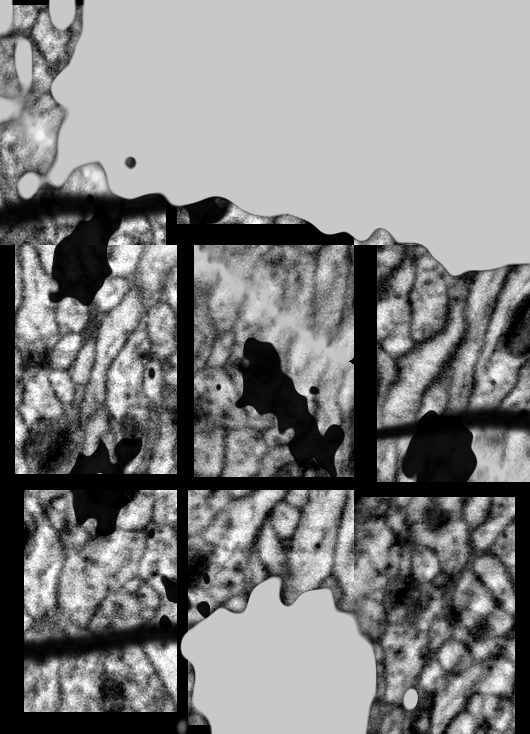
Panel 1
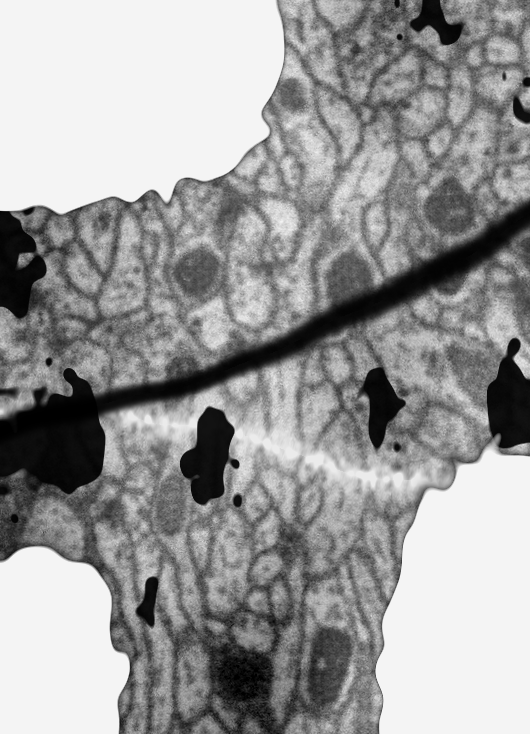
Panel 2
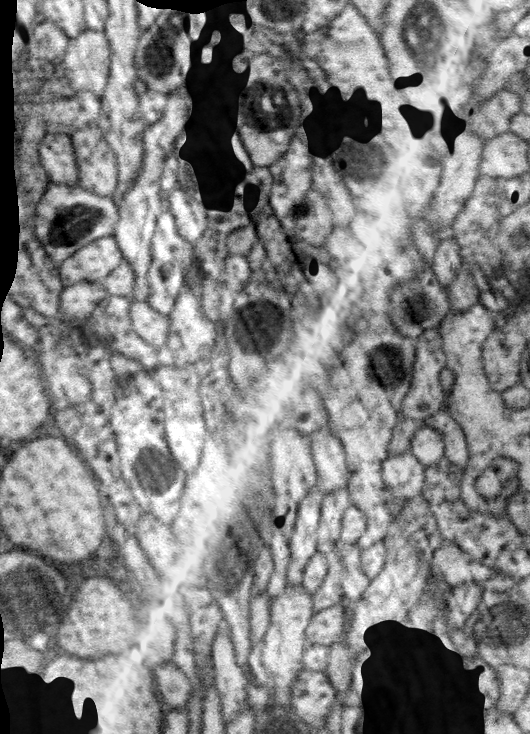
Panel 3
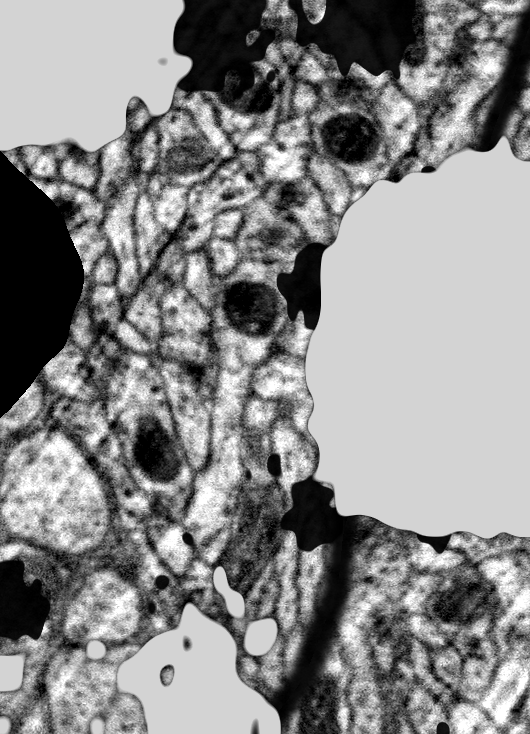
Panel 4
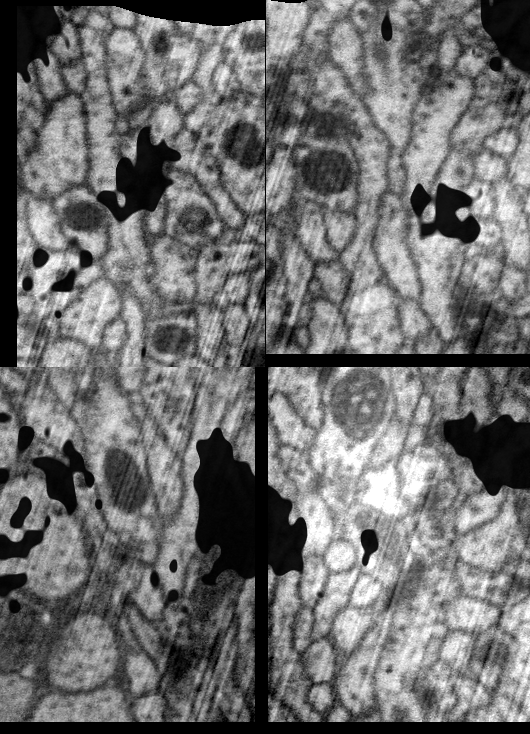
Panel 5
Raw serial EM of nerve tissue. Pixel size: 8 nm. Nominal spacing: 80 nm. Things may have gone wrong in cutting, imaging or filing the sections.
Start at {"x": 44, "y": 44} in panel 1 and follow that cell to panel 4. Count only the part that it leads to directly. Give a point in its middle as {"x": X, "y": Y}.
{"x": 143, "y": 311}

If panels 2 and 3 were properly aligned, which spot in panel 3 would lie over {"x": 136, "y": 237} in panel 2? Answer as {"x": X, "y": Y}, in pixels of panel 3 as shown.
{"x": 199, "y": 290}

